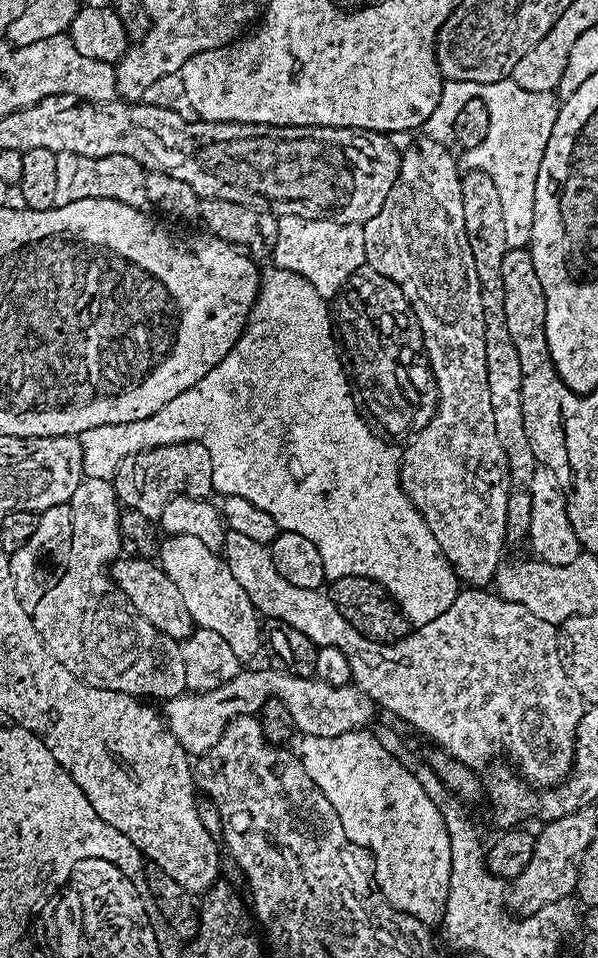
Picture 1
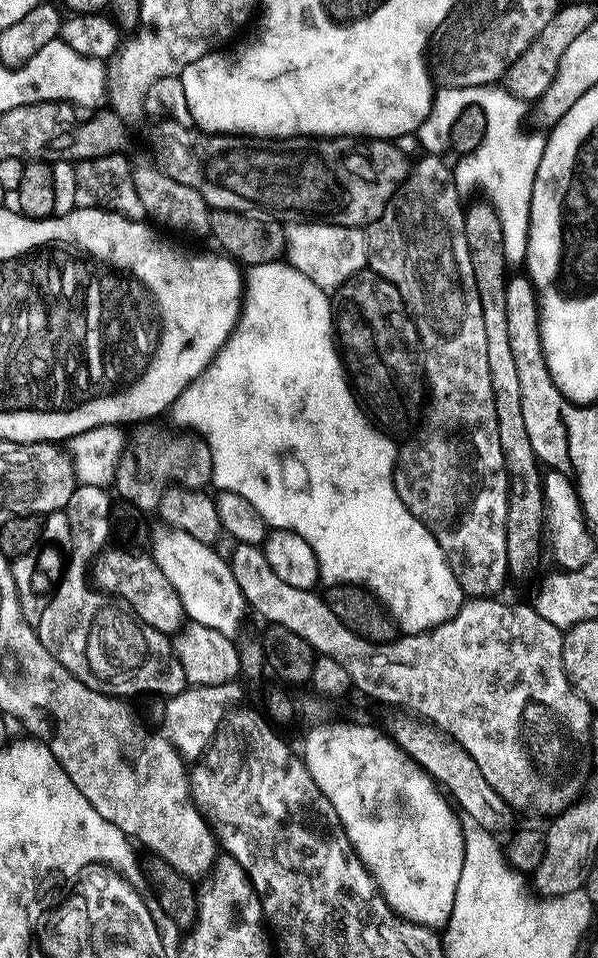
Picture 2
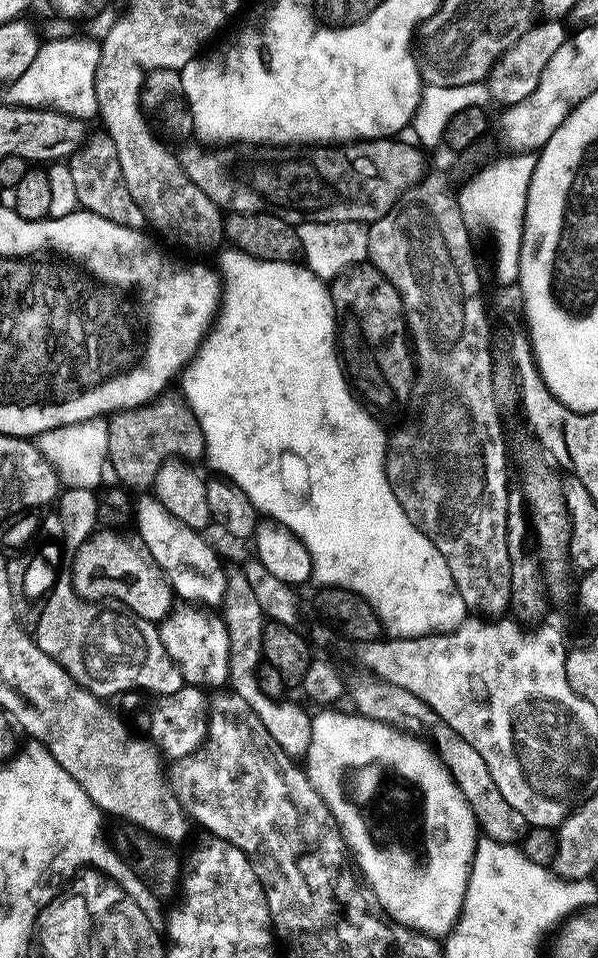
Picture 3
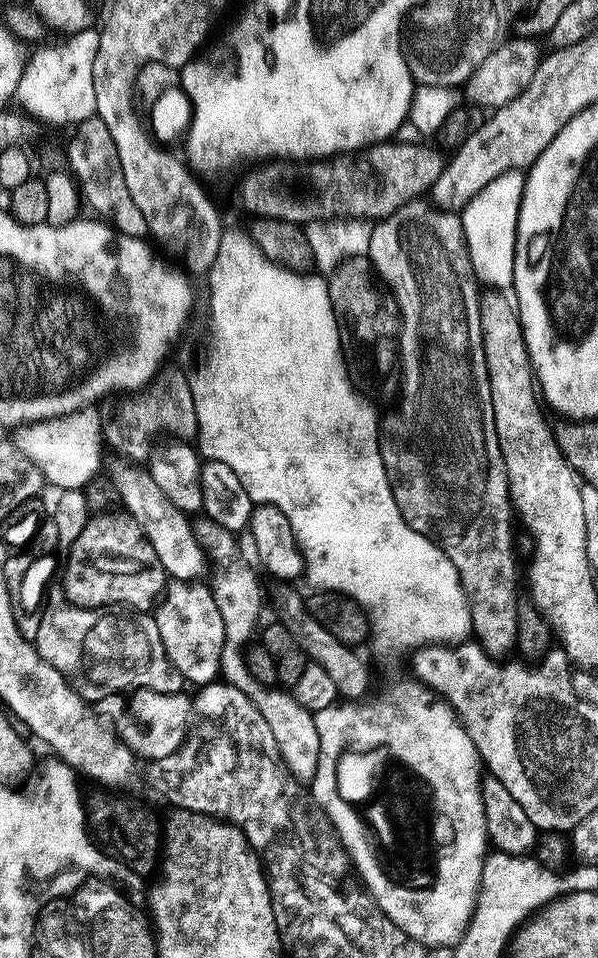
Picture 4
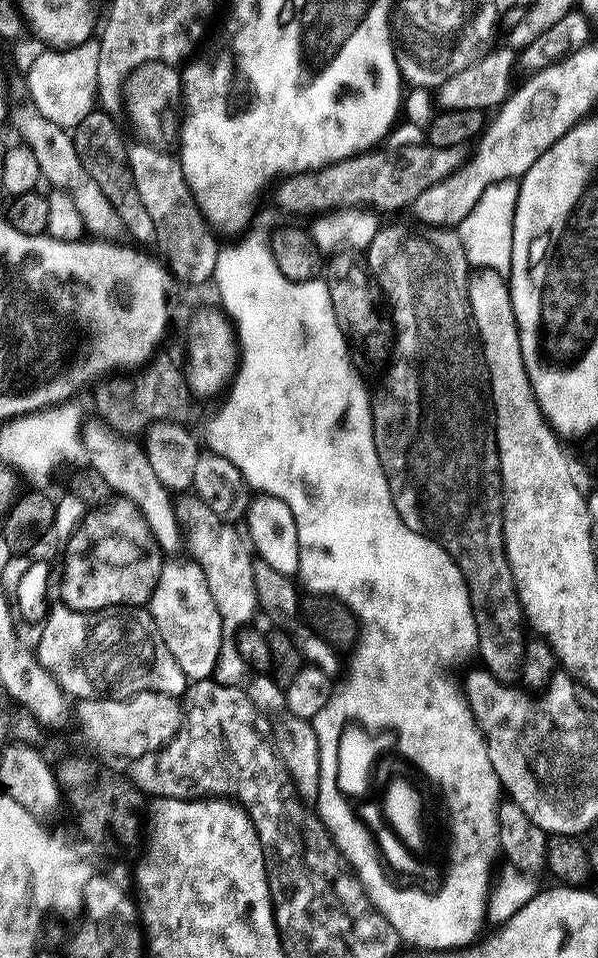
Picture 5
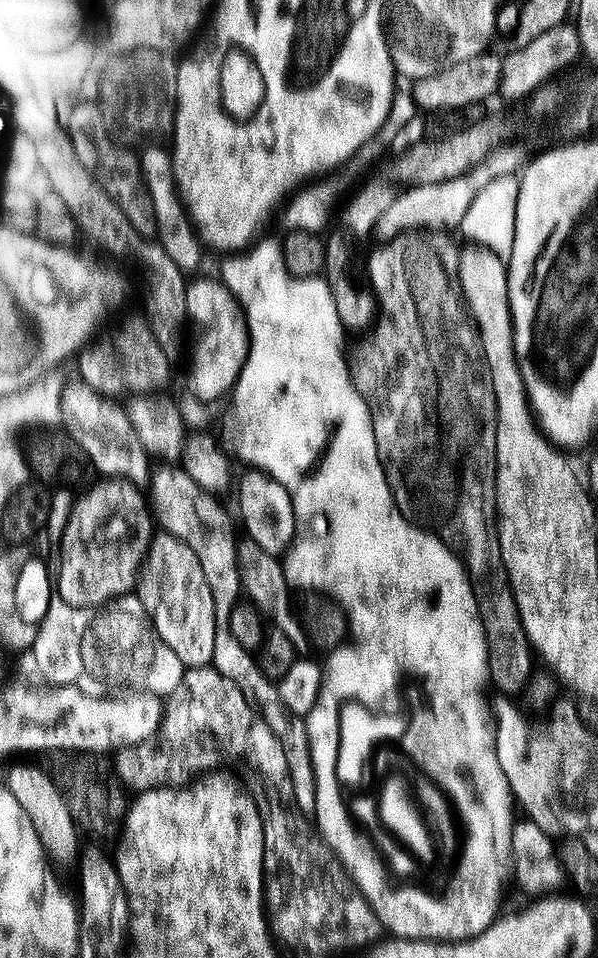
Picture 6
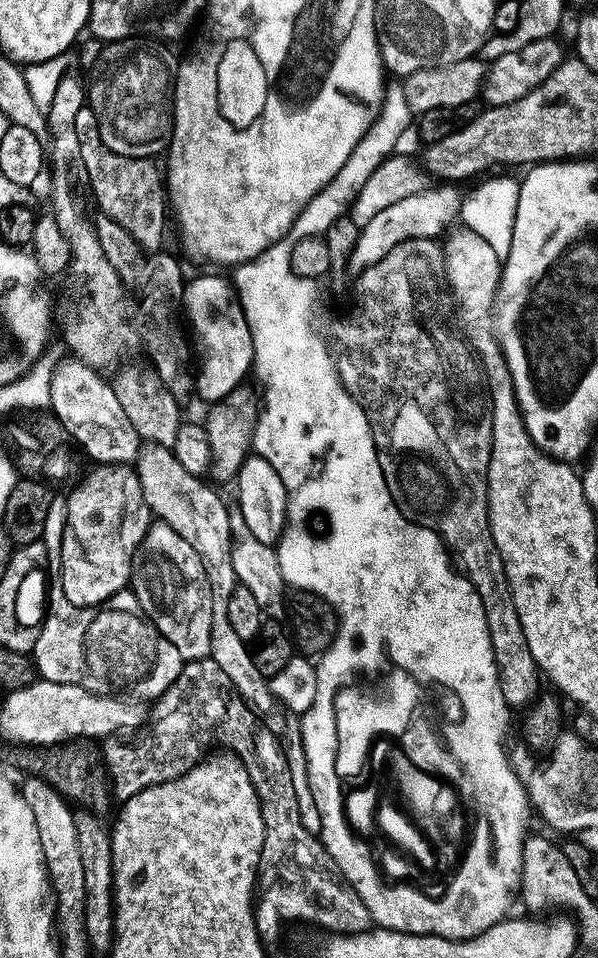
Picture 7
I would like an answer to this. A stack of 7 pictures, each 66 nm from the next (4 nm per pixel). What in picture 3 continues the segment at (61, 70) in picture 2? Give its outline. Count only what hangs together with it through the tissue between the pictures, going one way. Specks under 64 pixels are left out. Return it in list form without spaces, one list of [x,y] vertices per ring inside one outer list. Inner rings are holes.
[[[95,39],[49,40],[41,43],[34,62],[30,62],[26,74],[13,84],[7,85],[6,92],[13,105],[25,108],[47,108],[62,115],[73,116],[75,120],[91,121],[97,115],[96,71],[100,61],[100,44]]]

